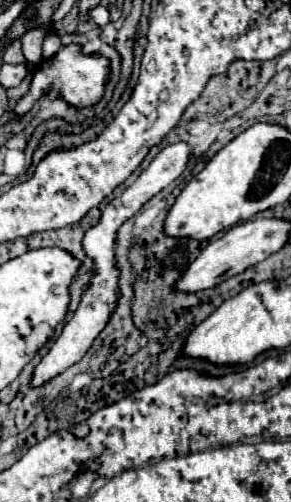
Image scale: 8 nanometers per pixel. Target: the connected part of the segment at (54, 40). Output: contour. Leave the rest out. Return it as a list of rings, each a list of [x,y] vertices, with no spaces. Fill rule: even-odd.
[[[50,35],[44,39],[44,49],[42,49],[42,59],[50,59],[58,49],[62,47],[58,35]]]

